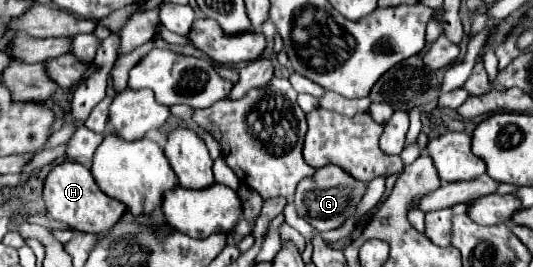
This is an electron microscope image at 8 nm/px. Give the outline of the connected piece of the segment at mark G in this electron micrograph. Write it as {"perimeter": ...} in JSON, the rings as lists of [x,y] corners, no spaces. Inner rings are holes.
{"perimeter":[[[325,165],[321,169],[315,171],[315,175],[303,179],[297,187],[297,195],[295,195],[295,207],[297,213],[313,225],[313,229],[317,229],[319,233],[323,231],[333,231],[339,229],[343,225],[343,221],[347,221],[347,217],[355,215],[355,209],[359,205],[359,201],[363,199],[363,193],[367,191],[367,183],[363,181],[355,181],[345,169],[341,169],[339,165]]]}

